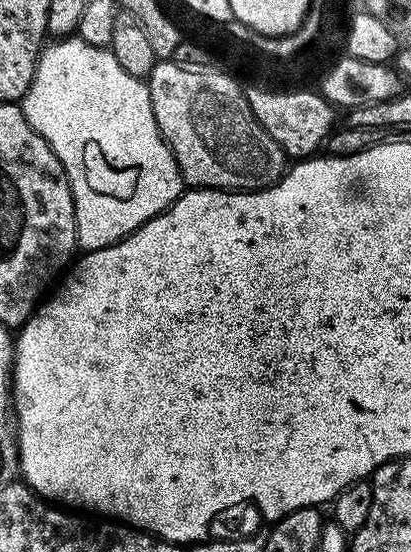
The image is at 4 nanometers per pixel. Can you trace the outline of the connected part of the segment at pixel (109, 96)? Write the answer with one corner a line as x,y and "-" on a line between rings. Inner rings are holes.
70,35
52,43
42,48
31,87
19,104
27,123
43,135
63,163
75,203
78,246
85,251
102,249
168,209
183,192
181,172
155,123
148,84
140,77
127,75
108,49
91,47
81,37

